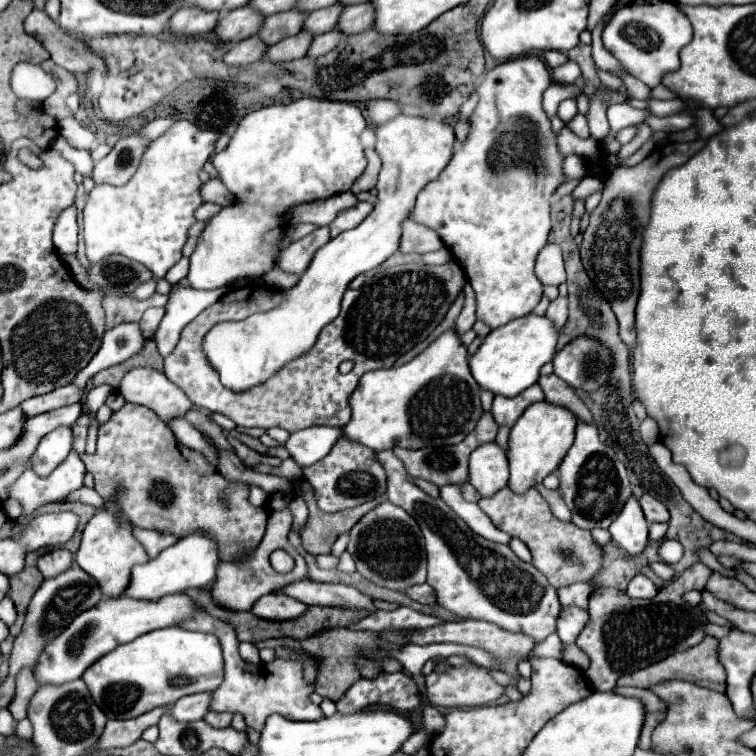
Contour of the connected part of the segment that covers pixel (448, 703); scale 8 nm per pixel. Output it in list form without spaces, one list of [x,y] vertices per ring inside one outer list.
[[[465,664],[465,666],[449,666],[443,672],[431,672],[425,676],[425,692],[423,700],[431,706],[445,706],[445,708],[471,708],[471,706],[485,706],[499,696],[505,694],[505,686],[497,684],[489,670],[475,666],[475,664]]]

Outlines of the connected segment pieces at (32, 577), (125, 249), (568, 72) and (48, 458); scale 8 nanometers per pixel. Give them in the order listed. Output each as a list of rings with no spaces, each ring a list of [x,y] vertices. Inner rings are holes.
[[[39,570],[19,572],[19,574],[13,574],[9,578],[9,598],[15,602],[15,608],[17,608],[17,620],[9,628],[11,630],[11,636],[19,636],[21,626],[23,626],[23,620],[25,620],[27,606],[29,606],[29,600],[33,598],[33,594],[41,586],[41,582],[43,582],[43,576],[39,580]]]
[[[179,120],[171,130],[151,142],[151,148],[143,154],[141,166],[137,174],[123,186],[115,188],[109,184],[95,186],[87,198],[87,206],[83,210],[83,240],[87,248],[87,258],[91,264],[101,262],[107,256],[119,254],[129,260],[135,260],[147,266],[155,278],[163,278],[167,270],[179,262],[183,256],[183,246],[187,242],[187,230],[195,224],[195,210],[203,204],[199,172],[215,150],[215,142],[219,134],[213,130],[203,130],[189,120]]]
[[[567,62],[563,66],[553,68],[551,72],[553,72],[553,82],[561,86],[573,84],[581,76],[577,62]]]
[[[55,428],[53,432],[43,436],[39,448],[31,456],[31,460],[35,460],[33,470],[39,476],[49,476],[67,458],[71,448],[73,448],[71,428]]]

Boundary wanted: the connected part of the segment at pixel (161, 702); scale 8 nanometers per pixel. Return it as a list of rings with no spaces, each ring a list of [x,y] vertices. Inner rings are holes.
[[[179,626],[161,628],[139,636],[139,640],[133,640],[131,644],[123,644],[123,648],[115,648],[115,652],[109,652],[103,660],[97,660],[91,668],[87,668],[83,680],[107,718],[137,718],[157,706],[173,706],[181,696],[215,690],[223,682],[223,652],[217,636],[213,634],[191,632]]]

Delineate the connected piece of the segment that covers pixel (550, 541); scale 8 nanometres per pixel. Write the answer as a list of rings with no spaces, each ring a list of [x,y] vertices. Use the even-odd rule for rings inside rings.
[[[501,488],[495,492],[495,496],[481,498],[479,506],[499,530],[523,540],[529,546],[535,568],[547,576],[551,586],[563,588],[573,582],[591,582],[601,568],[603,550],[593,542],[591,532],[555,518],[547,500],[535,488],[527,490],[525,494],[515,494],[509,488]]]

